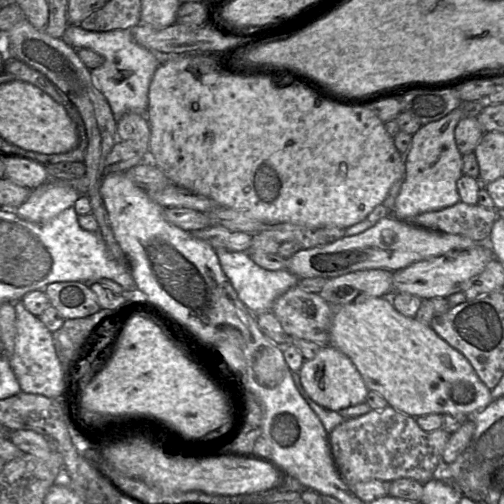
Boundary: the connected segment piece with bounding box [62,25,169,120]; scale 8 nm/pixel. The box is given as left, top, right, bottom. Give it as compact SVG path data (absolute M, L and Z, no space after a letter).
M69 25L62 38L74 49L88 48L104 58L103 64L90 70L90 74L94 86L106 98L116 120L127 112L146 115L151 79L163 59L169 57L158 56L138 45L130 29L94 32L84 30L79 25Z

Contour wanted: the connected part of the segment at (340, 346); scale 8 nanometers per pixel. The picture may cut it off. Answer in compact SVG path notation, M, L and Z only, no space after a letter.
M391 297L368 298L334 306L330 345L350 358L369 391L381 395L388 406L404 415L414 418L429 414L472 415L493 401L491 390L481 381L466 357L437 335L430 325L398 312L392 304Z

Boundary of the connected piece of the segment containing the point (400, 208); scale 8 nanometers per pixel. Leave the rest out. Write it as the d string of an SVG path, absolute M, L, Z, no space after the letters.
M457 108L438 121L422 125L412 136L411 147L404 155L404 181L393 211L398 219L406 220L461 201L457 181L463 175L463 155L455 141L455 129L461 119L462 111Z

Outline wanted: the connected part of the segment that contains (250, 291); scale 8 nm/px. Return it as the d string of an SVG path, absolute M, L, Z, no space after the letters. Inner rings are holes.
M224 248L215 249L220 265L236 290L240 300L255 315L271 311L274 301L298 283L298 277L288 270L267 270L257 265L249 252L232 252Z

